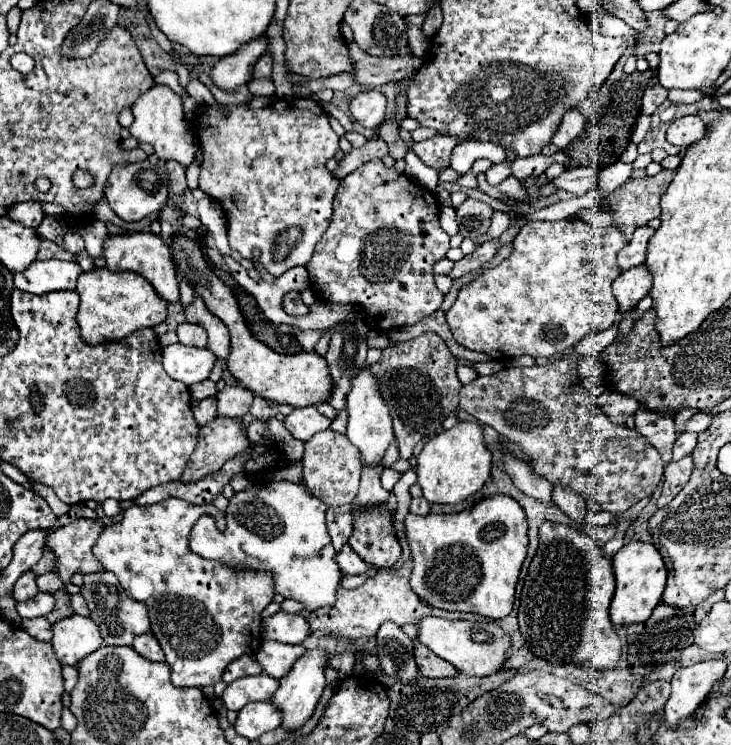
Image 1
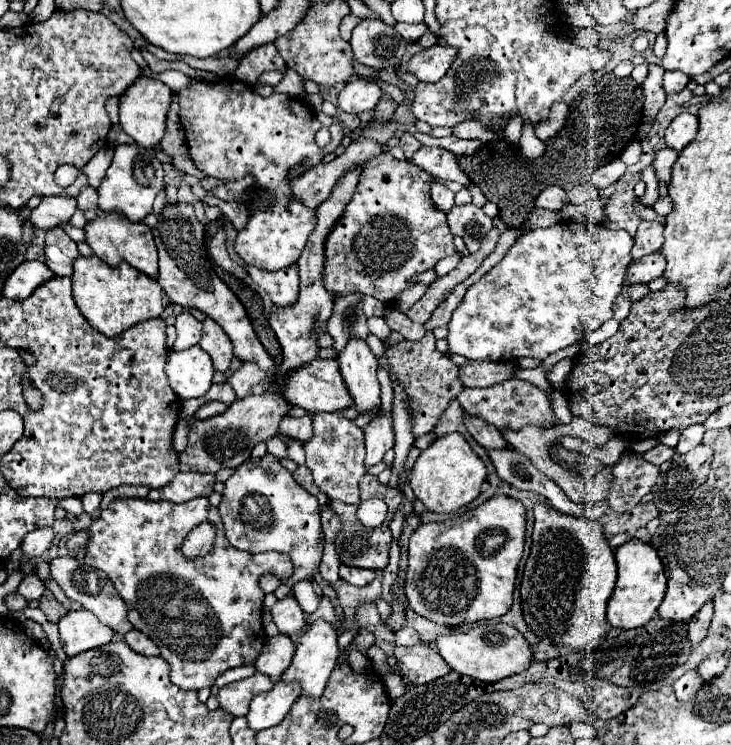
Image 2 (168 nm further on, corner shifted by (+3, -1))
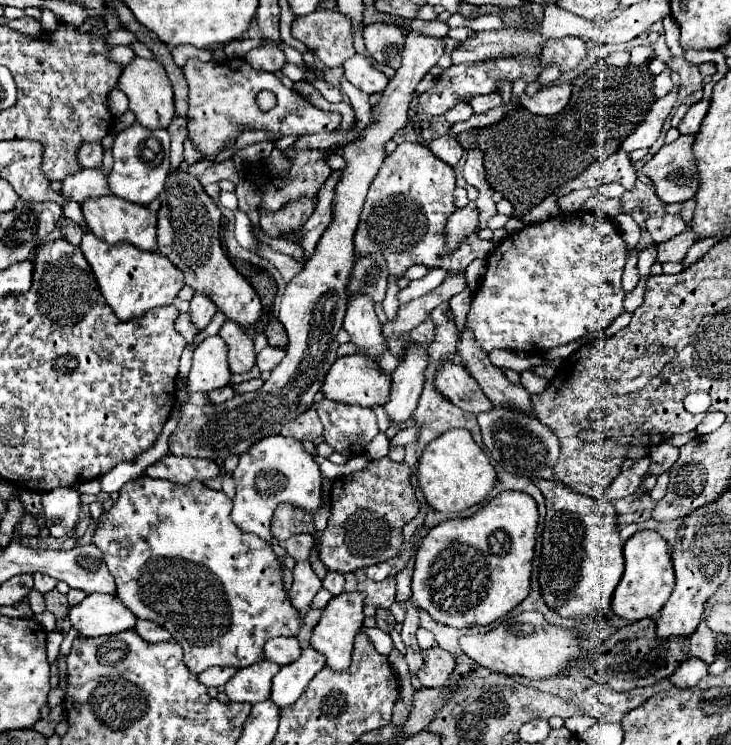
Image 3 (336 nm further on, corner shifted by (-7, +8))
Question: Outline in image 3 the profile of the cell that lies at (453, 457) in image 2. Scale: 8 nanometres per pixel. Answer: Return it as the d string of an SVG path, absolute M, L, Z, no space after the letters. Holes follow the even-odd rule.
M449 429L441 437L433 439L419 457L417 473L419 473L419 487L427 503L435 511L443 513L463 511L471 505L481 503L497 481L493 465L489 463L487 455L475 443L473 435L467 429Z

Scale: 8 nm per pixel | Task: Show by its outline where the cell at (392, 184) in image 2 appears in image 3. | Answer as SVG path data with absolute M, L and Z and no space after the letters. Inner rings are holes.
M399 143L369 187L361 221L355 231L355 257L381 255L387 261L389 275L397 279L401 279L411 265L435 265L449 271L465 271L473 259L487 259L495 245L473 233L459 243L455 253L447 253L445 223L455 211L453 191L453 169L443 165L427 145Z

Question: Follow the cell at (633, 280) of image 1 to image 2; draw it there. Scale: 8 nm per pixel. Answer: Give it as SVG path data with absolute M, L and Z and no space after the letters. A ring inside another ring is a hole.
M653 252L649 256L643 256L639 260L633 260L633 264L627 270L627 280L631 284L649 284L651 280L663 276L665 272L665 256L661 252Z

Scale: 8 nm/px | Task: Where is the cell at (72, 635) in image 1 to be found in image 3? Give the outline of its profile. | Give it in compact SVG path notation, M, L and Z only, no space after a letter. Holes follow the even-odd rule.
M87 595L79 605L71 607L69 621L71 621L71 627L79 631L79 637L101 637L101 635L113 635L125 629L133 629L137 617L117 597Z

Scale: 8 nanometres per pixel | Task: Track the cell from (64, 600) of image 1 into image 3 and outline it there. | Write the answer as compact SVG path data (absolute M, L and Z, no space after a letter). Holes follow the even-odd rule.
M57 589L45 593L43 597L45 597L47 609L49 609L49 611L55 615L55 619L57 619L57 627L61 629L61 627L63 627L63 621L65 621L65 617L67 617L67 613L69 613L69 607L71 607L69 601L67 601L67 597L61 595Z

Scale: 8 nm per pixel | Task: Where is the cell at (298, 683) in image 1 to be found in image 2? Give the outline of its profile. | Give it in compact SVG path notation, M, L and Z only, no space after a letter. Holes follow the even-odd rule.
M317 620L311 624L311 628L299 638L299 644L295 648L295 656L291 666L285 670L285 674L281 676L281 680L285 682L301 682L303 694L301 696L309 696L309 698L319 698L329 682L329 676L337 664L337 656L339 656L339 646L337 646L337 628L325 620Z

